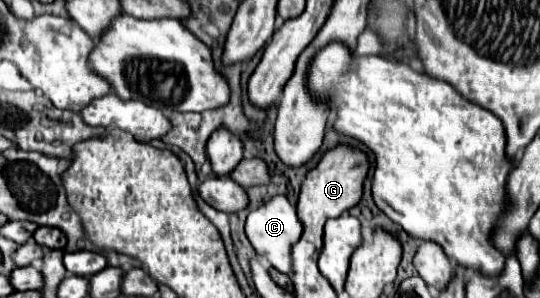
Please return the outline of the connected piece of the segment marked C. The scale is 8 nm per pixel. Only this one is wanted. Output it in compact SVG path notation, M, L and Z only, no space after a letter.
M283 195L273 197L265 205L255 209L253 213L249 213L247 223L245 223L247 239L253 245L253 249L257 251L257 255L265 257L275 269L279 269L285 275L293 273L293 269L291 269L291 247L299 241L301 231L303 231L303 227L301 227L301 221L297 219L295 207Z

